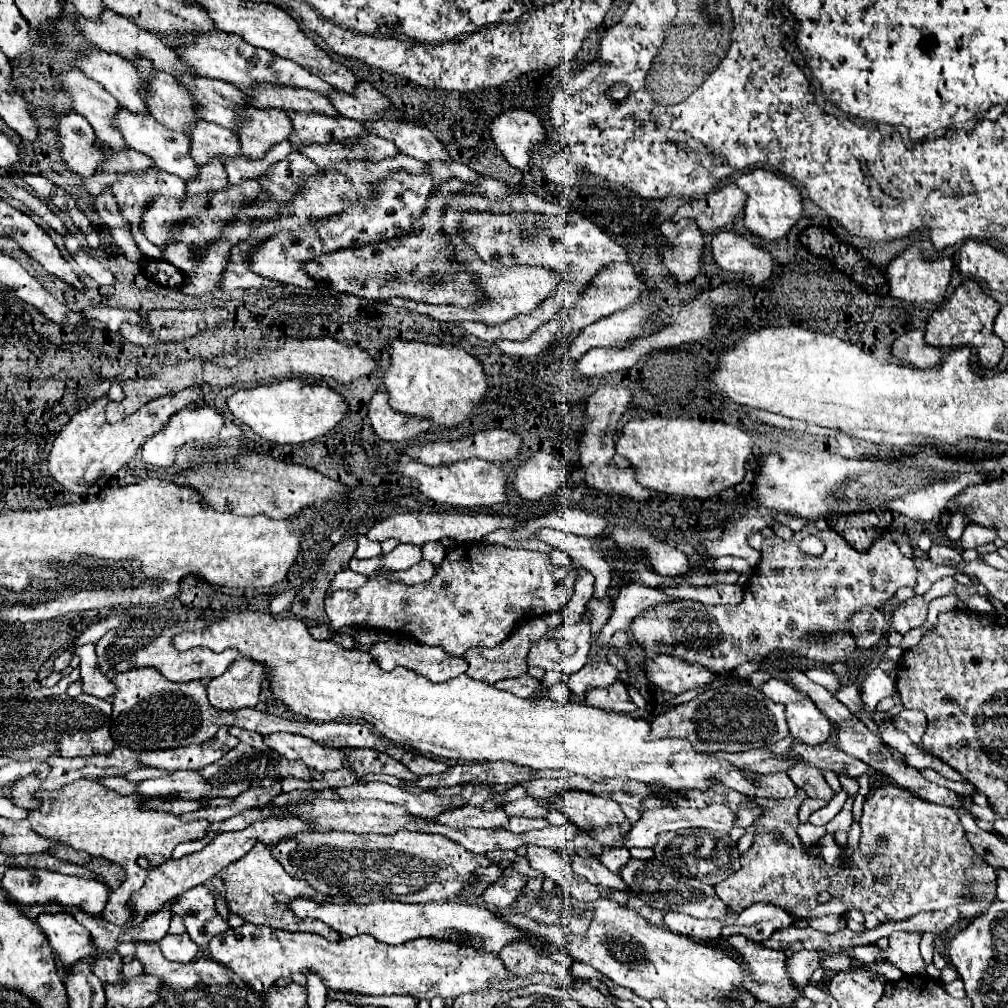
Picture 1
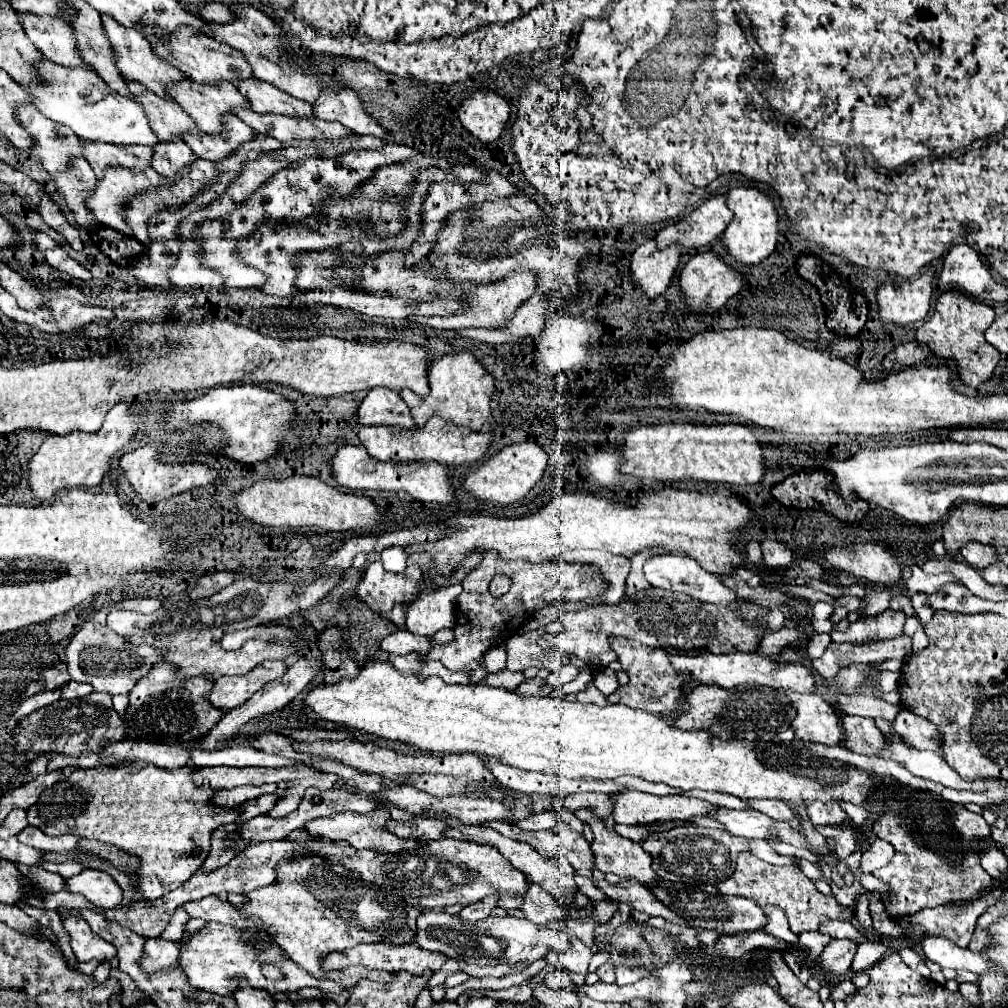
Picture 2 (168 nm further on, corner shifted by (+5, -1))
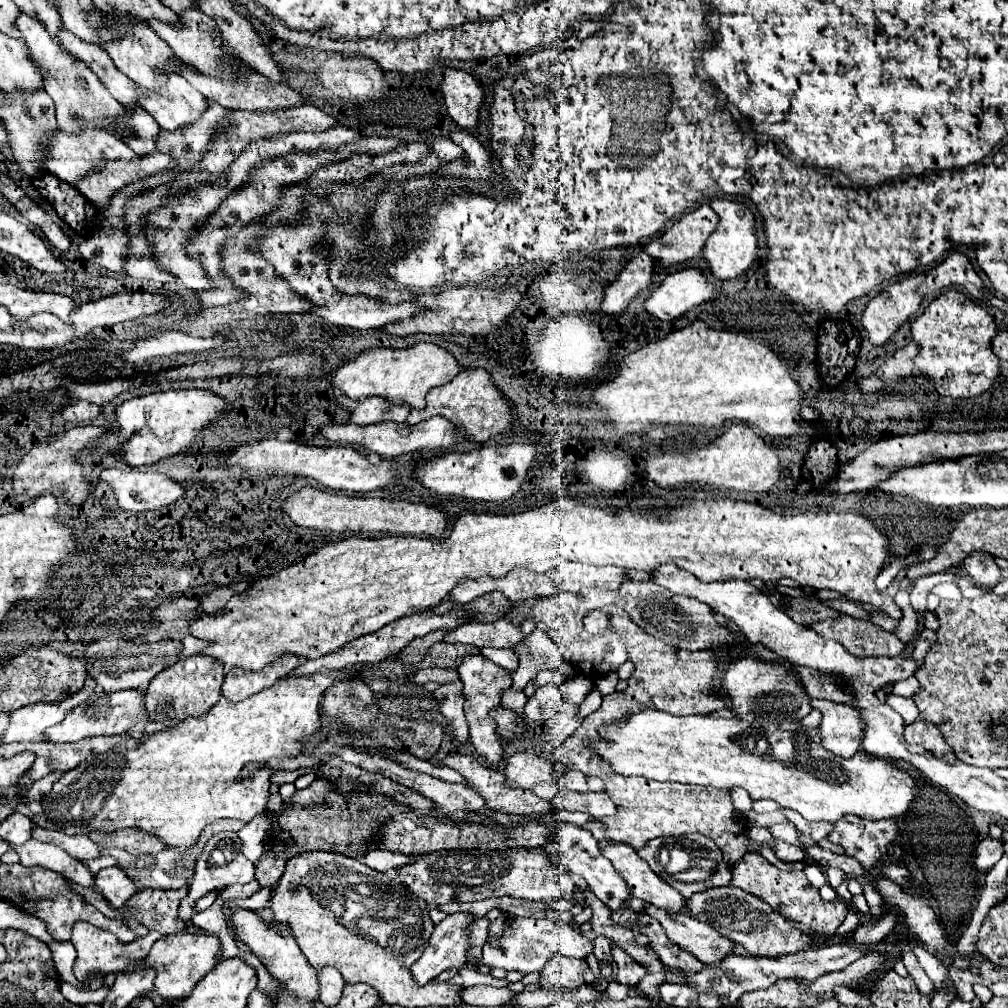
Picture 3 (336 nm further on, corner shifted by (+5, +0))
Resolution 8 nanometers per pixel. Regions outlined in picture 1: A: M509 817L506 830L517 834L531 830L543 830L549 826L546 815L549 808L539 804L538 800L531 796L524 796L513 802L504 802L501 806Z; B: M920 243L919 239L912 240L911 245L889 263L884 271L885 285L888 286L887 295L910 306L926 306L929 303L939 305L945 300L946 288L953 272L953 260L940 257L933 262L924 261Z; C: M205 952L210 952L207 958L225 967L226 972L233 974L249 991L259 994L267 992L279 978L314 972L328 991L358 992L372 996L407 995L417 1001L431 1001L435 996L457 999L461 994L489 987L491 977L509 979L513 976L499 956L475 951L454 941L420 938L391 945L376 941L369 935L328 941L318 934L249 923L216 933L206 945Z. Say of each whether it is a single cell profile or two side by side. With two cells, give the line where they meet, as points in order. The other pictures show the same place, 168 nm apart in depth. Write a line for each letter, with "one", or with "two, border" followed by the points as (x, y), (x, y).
A: two, border (509, 817), (514, 815), (545, 817)
B: one
C: one

